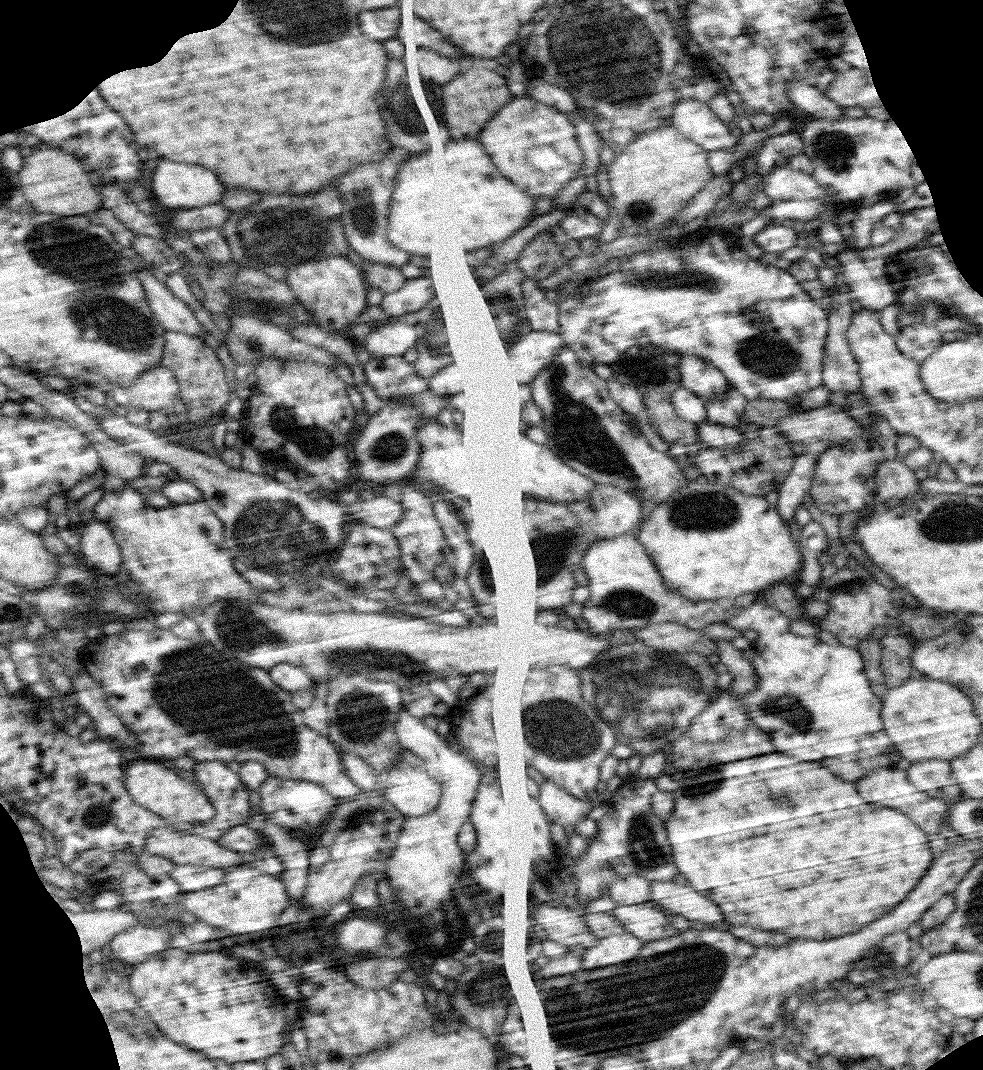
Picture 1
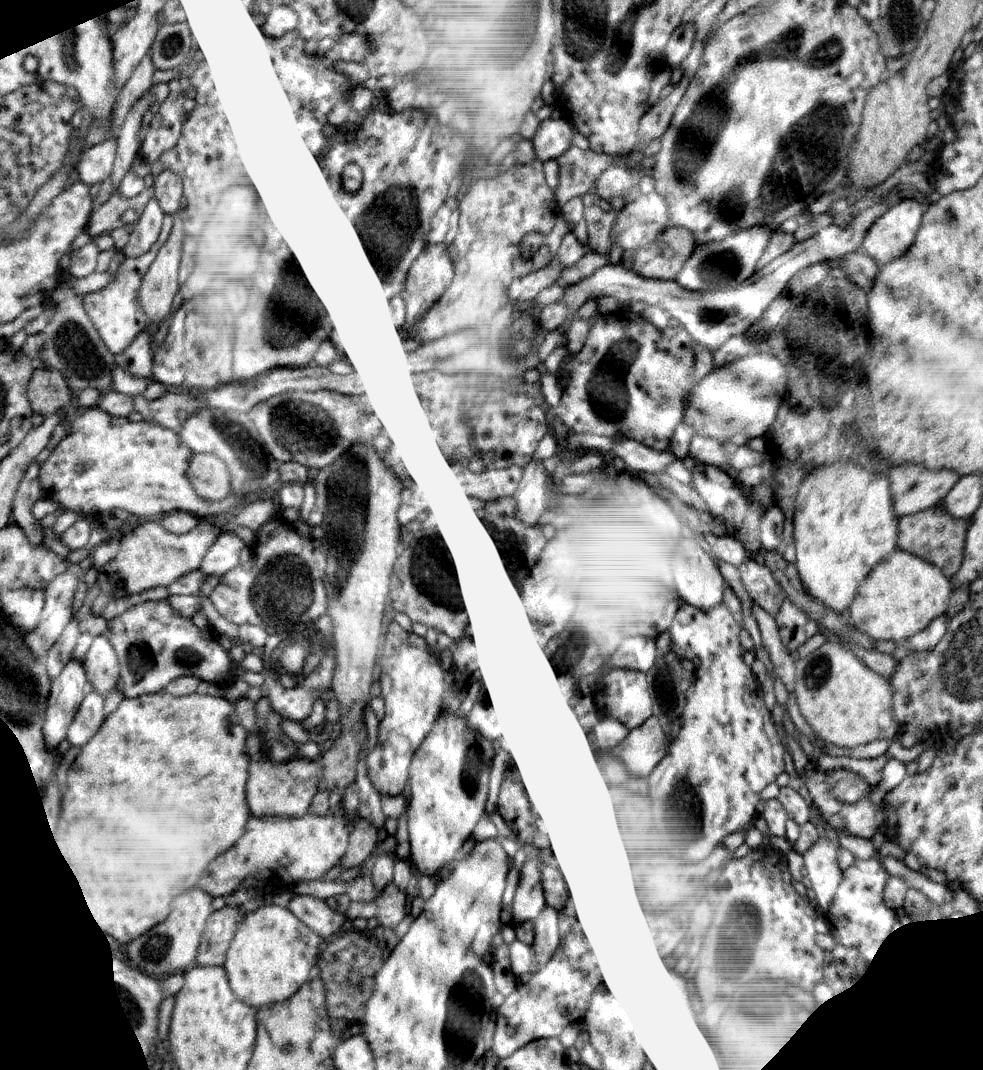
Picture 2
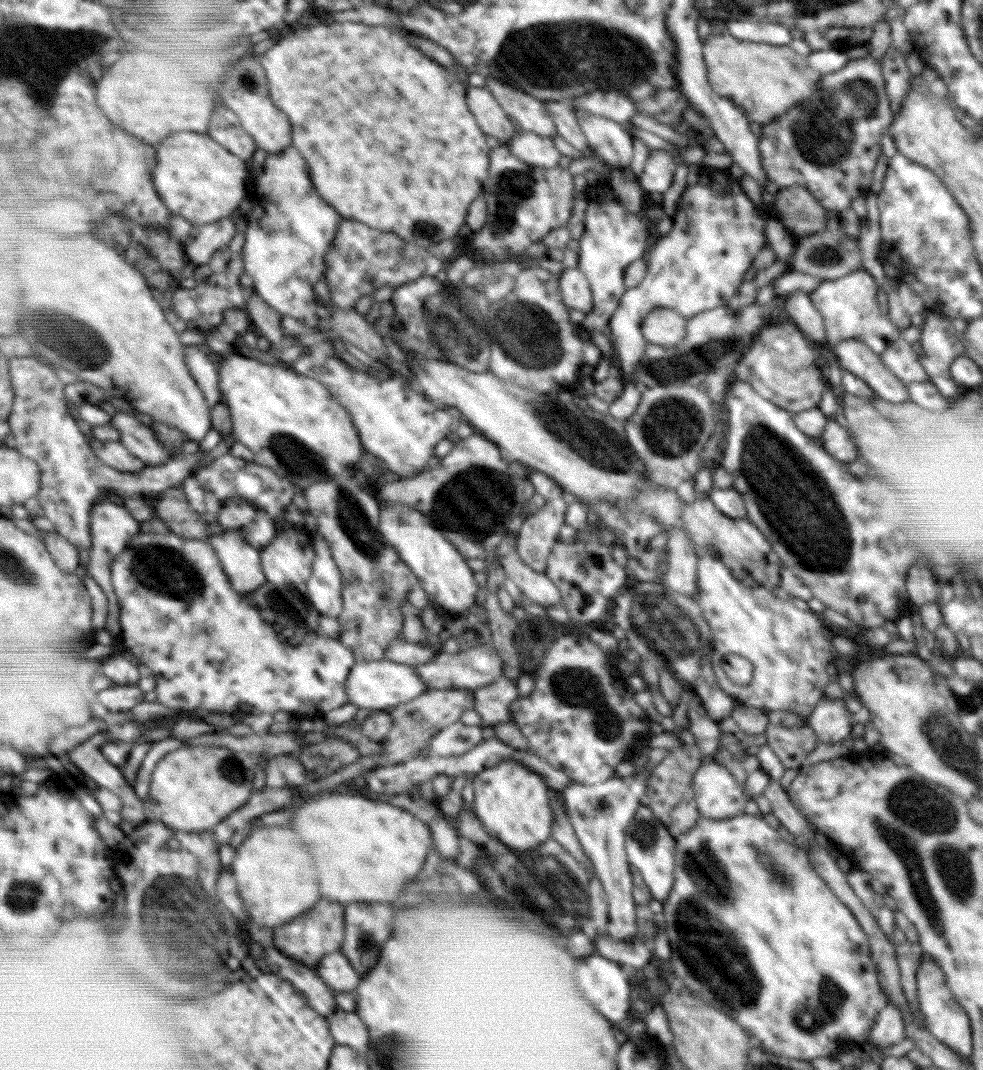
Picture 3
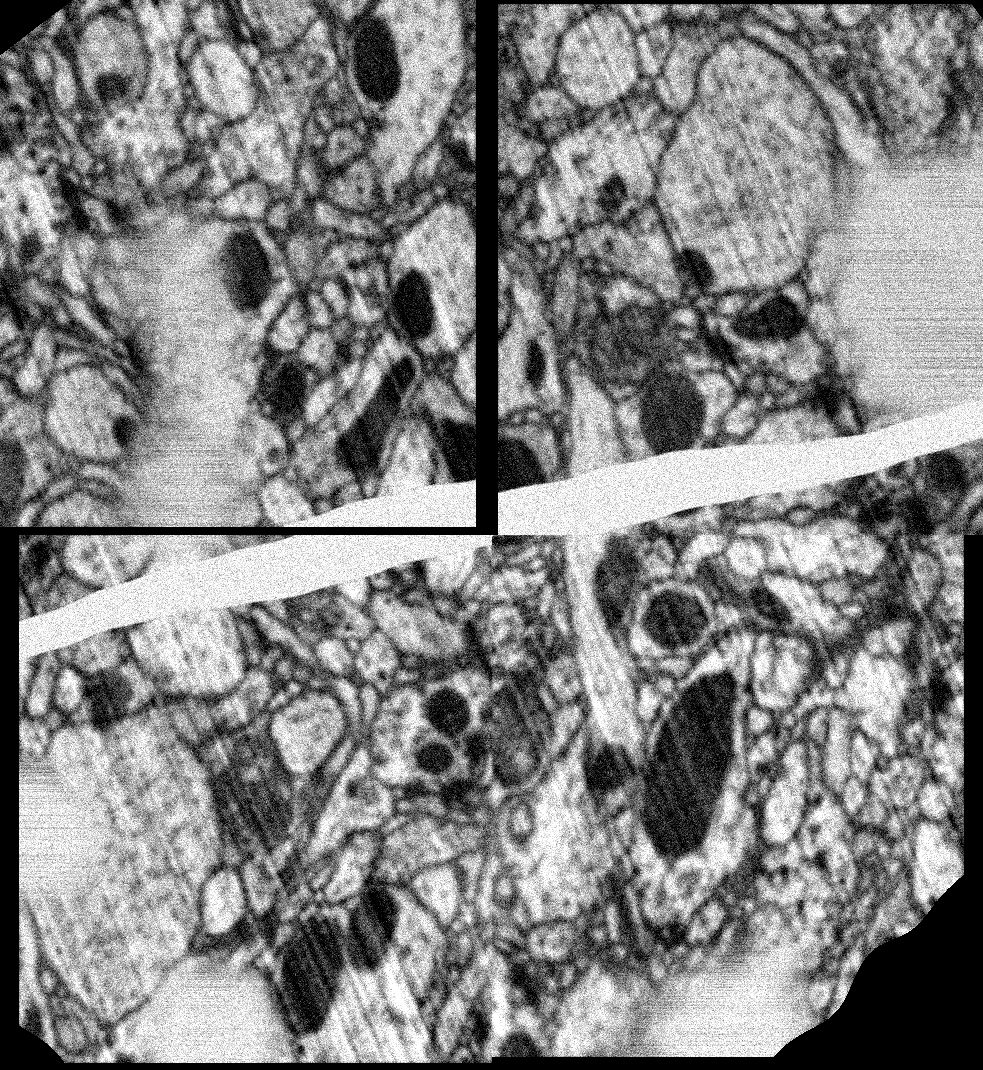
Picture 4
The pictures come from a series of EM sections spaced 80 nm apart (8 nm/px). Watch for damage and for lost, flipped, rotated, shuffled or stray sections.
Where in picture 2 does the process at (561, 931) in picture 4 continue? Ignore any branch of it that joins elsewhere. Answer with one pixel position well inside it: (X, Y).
(551, 138)

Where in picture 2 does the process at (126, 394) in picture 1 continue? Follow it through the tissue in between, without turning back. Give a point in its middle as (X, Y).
(642, 219)

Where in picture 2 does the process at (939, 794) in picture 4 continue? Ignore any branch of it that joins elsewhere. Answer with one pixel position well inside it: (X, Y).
(97, 162)

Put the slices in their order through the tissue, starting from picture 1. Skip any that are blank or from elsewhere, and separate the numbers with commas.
1, 4, 3, 2

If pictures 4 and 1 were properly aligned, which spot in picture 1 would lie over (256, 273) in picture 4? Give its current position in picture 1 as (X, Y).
(771, 364)

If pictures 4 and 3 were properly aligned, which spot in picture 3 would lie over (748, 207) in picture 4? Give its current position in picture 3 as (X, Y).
(408, 147)

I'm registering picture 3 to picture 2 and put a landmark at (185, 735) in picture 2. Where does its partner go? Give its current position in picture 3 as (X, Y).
(432, 190)

